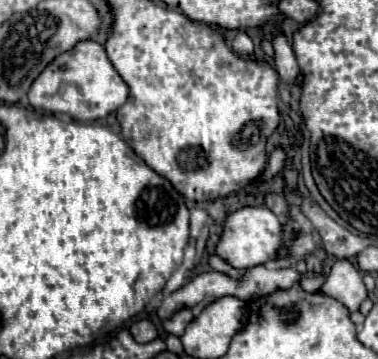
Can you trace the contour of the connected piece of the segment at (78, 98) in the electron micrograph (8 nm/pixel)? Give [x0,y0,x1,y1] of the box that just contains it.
[28,39,128,123]

